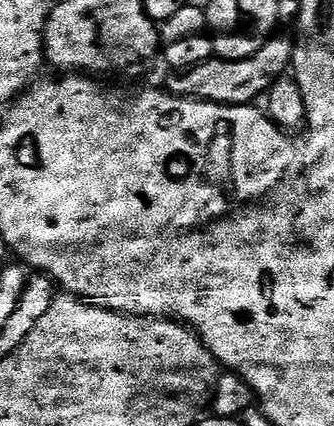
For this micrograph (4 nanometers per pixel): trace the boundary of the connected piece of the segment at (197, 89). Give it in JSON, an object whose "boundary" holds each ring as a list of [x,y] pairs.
{"boundary":[[[271,36],[269,38],[266,39],[266,42],[264,45],[261,46],[260,49],[258,49],[258,51],[256,51],[251,58],[245,58],[244,60],[228,60],[227,58],[220,58],[217,56],[211,56],[197,64],[191,65],[189,68],[183,69],[181,72],[178,73],[182,73],[183,74],[178,74],[175,76],[175,78],[170,78],[167,80],[166,83],[164,83],[165,89],[167,91],[169,91],[169,93],[172,94],[177,94],[179,96],[185,96],[187,98],[200,98],[202,99],[202,101],[204,102],[228,102],[231,103],[233,105],[236,106],[245,106],[247,104],[253,103],[255,100],[258,99],[254,99],[254,98],[258,98],[261,99],[263,97],[263,95],[265,95],[267,93],[267,91],[269,91],[270,89],[270,85],[273,84],[273,82],[280,78],[283,77],[283,75],[285,75],[287,73],[286,70],[289,68],[290,66],[290,61],[293,60],[294,58],[294,46],[292,43],[289,42],[288,39],[286,38],[278,38],[279,36]]]}

